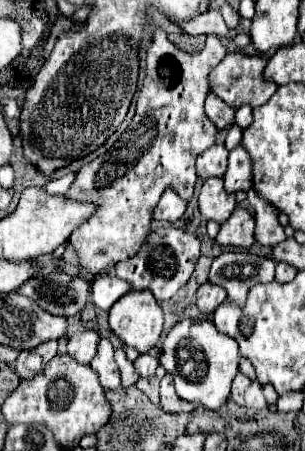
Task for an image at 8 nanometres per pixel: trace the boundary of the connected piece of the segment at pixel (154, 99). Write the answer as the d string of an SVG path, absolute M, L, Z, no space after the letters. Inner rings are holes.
M154 27L152 31L146 77L130 131L108 157L82 165L76 171L72 187L64 193L66 199L94 205L94 215L68 239L68 247L76 251L78 265L90 277L138 253L148 237L154 209L166 187L176 187L184 201L192 199L196 157L216 143L216 127L204 113L204 99L208 95L208 73L226 57L226 49L216 35L208 35L206 47L190 55L172 45L162 29ZM138 133L144 133L144 137ZM112 159L116 159L116 163L112 163Z

